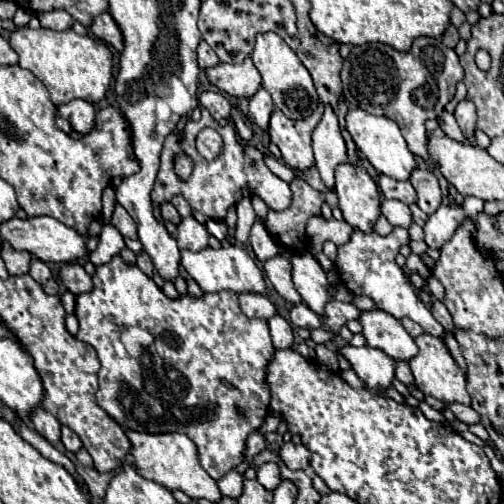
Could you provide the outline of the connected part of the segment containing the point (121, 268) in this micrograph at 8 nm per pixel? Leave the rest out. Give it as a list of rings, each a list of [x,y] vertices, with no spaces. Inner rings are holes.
[[[119,256],[95,270],[93,284],[89,294],[77,296],[75,316],[79,320],[77,338],[91,344],[101,362],[97,404],[125,428],[125,432],[181,432],[189,436],[199,448],[199,460],[207,474],[215,480],[223,478],[243,462],[249,434],[257,432],[267,416],[271,392],[265,376],[267,364],[275,354],[267,320],[247,318],[239,308],[237,294],[227,290],[203,294],[203,298],[181,296],[179,300],[169,300],[151,278],[137,266],[123,264]],[[127,326],[139,326],[153,336],[153,344],[143,348],[139,356],[131,356],[119,338],[119,330]],[[147,370],[153,370],[155,376],[147,376]],[[221,378],[229,380],[231,388],[223,386],[219,382]]]

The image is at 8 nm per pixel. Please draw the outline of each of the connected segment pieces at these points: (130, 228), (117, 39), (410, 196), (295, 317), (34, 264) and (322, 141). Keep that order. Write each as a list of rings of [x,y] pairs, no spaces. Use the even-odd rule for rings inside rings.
[[[115,204],[115,212],[113,212],[113,218],[111,218],[111,226],[115,226],[123,236],[127,236],[131,240],[137,240],[137,224],[127,214],[127,210],[123,206],[119,206],[119,204]]]
[[[103,12],[103,14],[99,14],[99,16],[93,20],[91,32],[93,32],[97,38],[105,40],[107,44],[111,44],[113,48],[117,48],[119,52],[123,50],[123,34],[121,34],[117,22],[113,20],[113,16],[111,16],[109,12]]]
[[[381,174],[379,176],[379,188],[381,188],[385,198],[401,200],[405,204],[413,204],[417,200],[417,192],[413,190],[411,182],[399,182],[399,180],[393,180],[393,178]]]
[[[305,304],[293,306],[289,316],[291,316],[291,324],[297,328],[307,328],[307,330],[321,328],[321,318],[313,310],[309,310]]]
[[[33,258],[33,260],[31,260],[31,270],[29,270],[29,274],[31,274],[31,278],[37,280],[39,284],[45,284],[45,282],[51,278],[49,266],[47,266],[45,262],[41,262],[39,258]]]
[[[331,106],[325,108],[323,120],[313,130],[313,152],[315,152],[315,166],[321,174],[321,180],[325,182],[325,186],[329,190],[333,190],[333,186],[335,186],[333,170],[337,164],[347,162],[349,158],[347,158],[345,140],[339,132],[337,116]]]

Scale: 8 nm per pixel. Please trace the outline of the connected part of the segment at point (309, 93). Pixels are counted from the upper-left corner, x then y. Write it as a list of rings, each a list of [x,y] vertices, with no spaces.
[[[267,32],[257,36],[255,42],[255,52],[253,52],[253,62],[259,70],[259,74],[263,76],[263,88],[267,92],[271,92],[271,98],[275,102],[275,106],[291,120],[303,120],[307,116],[311,116],[319,104],[313,80],[307,72],[307,68],[303,66],[303,62],[297,58],[297,54],[281,40],[281,36],[277,36],[275,32]]]

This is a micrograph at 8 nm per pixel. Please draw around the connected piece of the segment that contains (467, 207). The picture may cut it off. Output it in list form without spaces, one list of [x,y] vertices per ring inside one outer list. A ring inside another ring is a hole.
[[[473,196],[465,198],[461,206],[439,206],[435,214],[429,216],[425,222],[425,244],[429,248],[439,250],[443,244],[447,244],[457,230],[457,226],[463,222],[463,218],[477,218],[477,214],[483,210],[483,200],[477,200]]]

